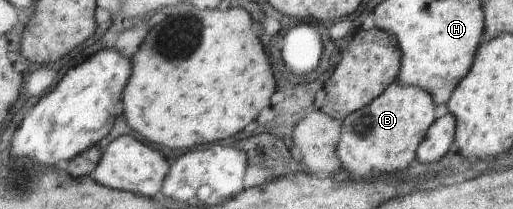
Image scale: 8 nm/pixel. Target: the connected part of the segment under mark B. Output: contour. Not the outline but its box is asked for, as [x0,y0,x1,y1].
[336,81,436,180]

